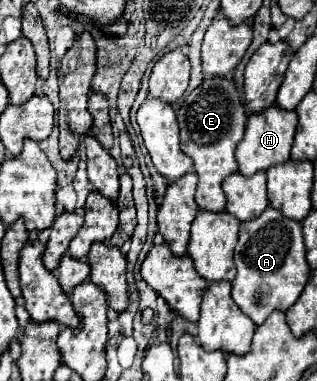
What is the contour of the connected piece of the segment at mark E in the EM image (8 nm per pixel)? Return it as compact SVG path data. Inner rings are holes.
M206 77L182 103L178 111L182 151L194 161L194 169L200 177L196 189L196 203L200 209L222 211L226 197L222 191L222 179L236 171L236 147L244 137L246 113L240 91L230 77Z

